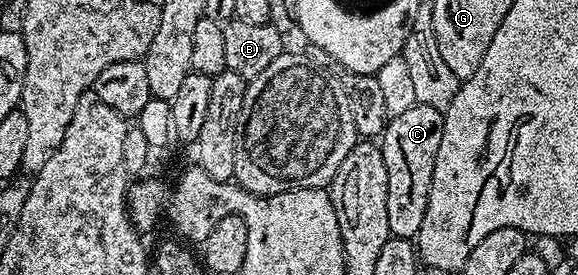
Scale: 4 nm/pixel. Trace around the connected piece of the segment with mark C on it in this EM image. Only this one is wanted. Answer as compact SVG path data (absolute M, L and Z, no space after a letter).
M418 102L401 116L391 117L383 131L381 146L385 173L389 173L389 229L396 239L414 240L421 229L421 221L425 221L433 165L437 161L437 149L441 149L442 132L443 112Z

